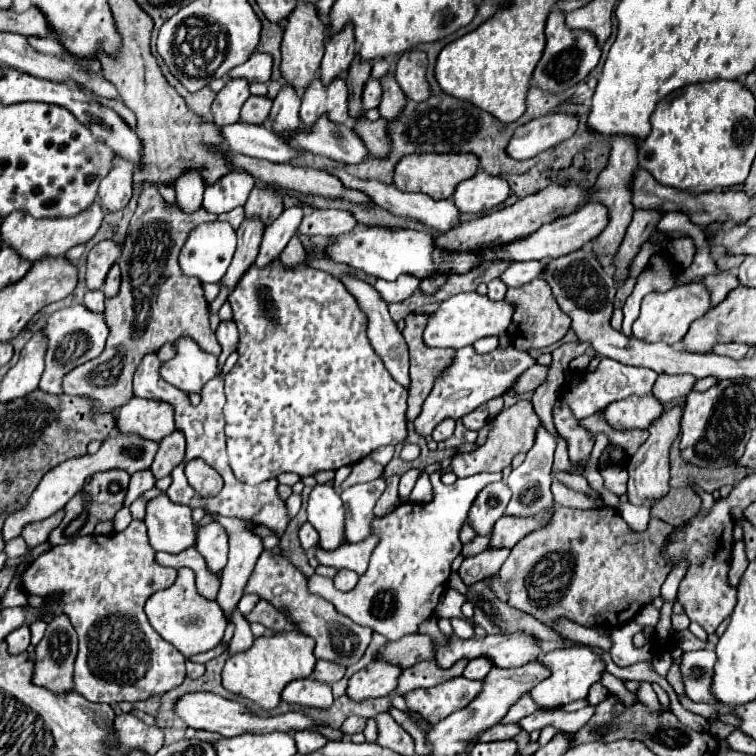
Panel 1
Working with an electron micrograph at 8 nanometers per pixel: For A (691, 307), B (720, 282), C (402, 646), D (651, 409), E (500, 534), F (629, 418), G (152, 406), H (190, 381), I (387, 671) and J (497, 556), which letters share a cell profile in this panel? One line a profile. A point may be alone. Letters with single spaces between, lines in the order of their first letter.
A
B
C
D F
E
G
H
I
J

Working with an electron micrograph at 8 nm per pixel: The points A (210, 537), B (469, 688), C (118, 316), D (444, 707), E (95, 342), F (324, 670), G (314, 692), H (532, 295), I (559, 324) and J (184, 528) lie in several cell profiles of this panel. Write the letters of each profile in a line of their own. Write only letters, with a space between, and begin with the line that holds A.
A
B D
C
E
F
G
H I
J

